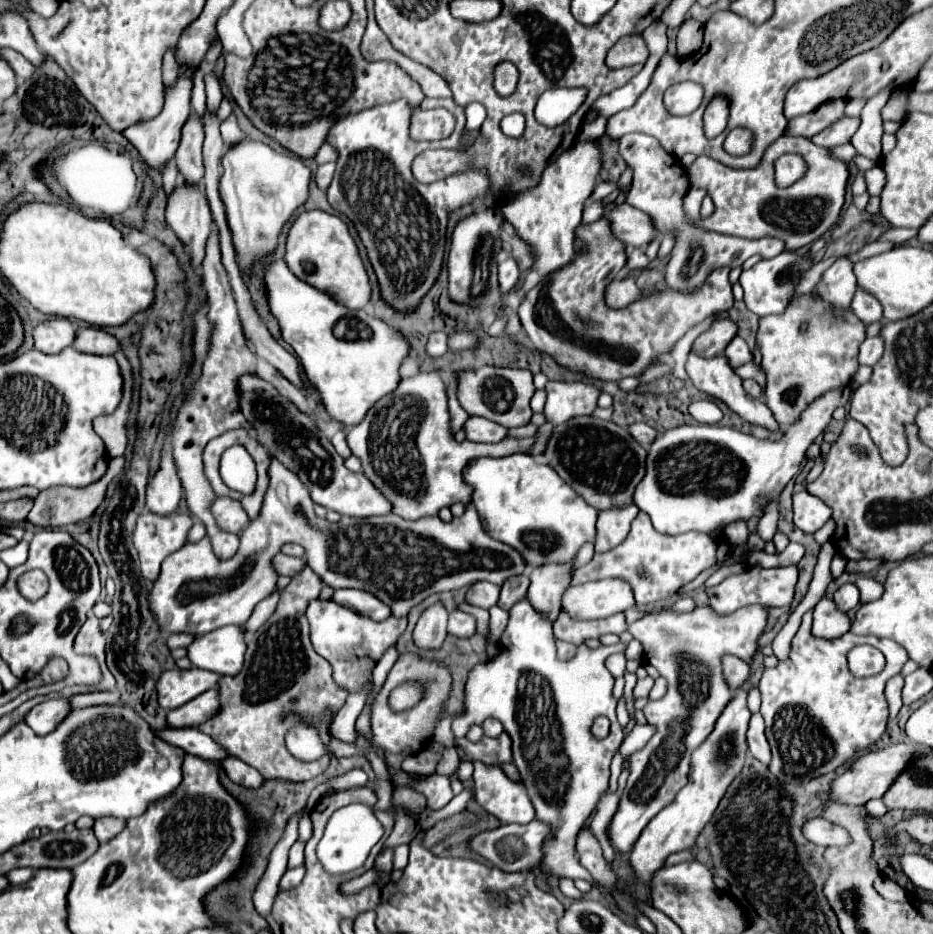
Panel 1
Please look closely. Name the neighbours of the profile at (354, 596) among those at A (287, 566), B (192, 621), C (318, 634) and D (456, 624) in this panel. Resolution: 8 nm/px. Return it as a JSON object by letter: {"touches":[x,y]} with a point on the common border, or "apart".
{"A":"apart","B":{"touches":[370,593]},"C":{"touches":[358,612]},"D":"apart"}

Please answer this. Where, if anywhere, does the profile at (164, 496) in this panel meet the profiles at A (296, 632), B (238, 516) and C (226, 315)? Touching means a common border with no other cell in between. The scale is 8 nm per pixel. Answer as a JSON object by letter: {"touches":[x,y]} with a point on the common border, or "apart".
{"A":"apart","B":"apart","C":{"touches":[175,465]}}

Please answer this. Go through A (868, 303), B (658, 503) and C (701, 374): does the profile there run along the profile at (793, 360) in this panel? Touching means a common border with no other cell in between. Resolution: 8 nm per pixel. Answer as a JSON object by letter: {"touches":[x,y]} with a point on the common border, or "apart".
{"A":{"touches":[857,317]},"B":{"touches":[815,401]},"C":{"touches":[772,413]}}

